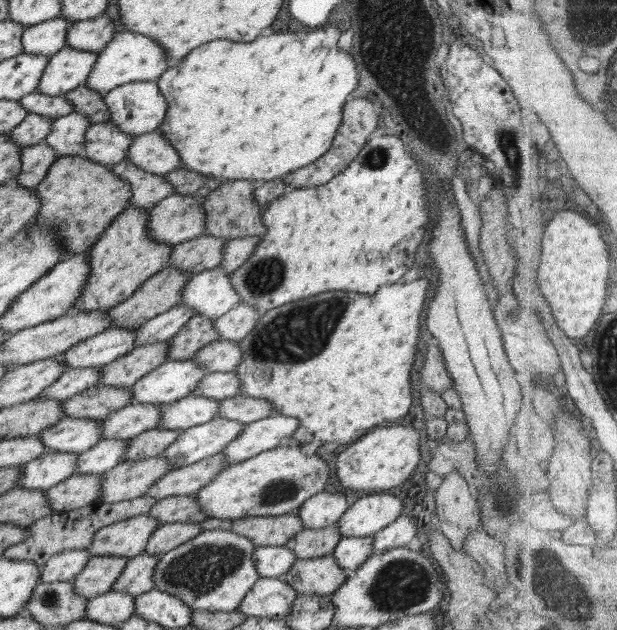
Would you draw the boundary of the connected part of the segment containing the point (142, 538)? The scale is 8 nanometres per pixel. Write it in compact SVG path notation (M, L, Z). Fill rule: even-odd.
M149 514L113 523L96 531L86 547L87 552L92 556L136 557L145 551L148 538L160 525L162 523Z

